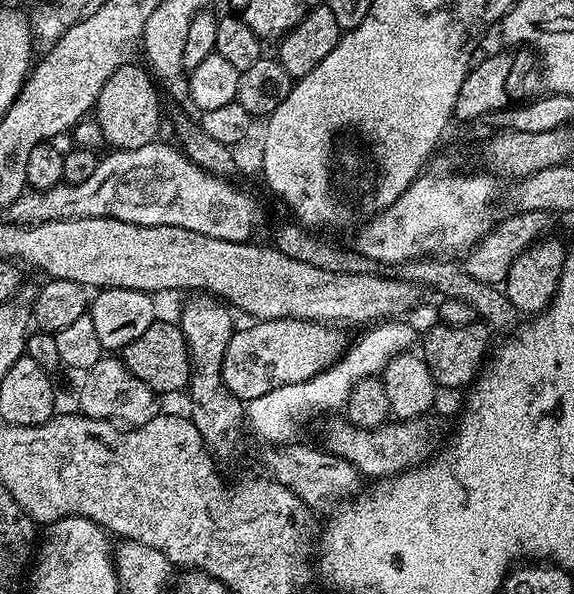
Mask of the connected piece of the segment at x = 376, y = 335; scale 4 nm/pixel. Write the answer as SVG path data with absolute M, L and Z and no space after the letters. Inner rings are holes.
M385 319L373 324L356 342L347 346L344 353L327 369L315 374L304 382L278 387L254 400L247 402L246 421L264 443L288 443L293 440L292 420L295 417L311 413L324 413L327 409L343 410L348 404L348 396L352 388L362 379L383 374L386 363L391 357L411 350L417 344L418 333L412 325L407 325L404 319Z

